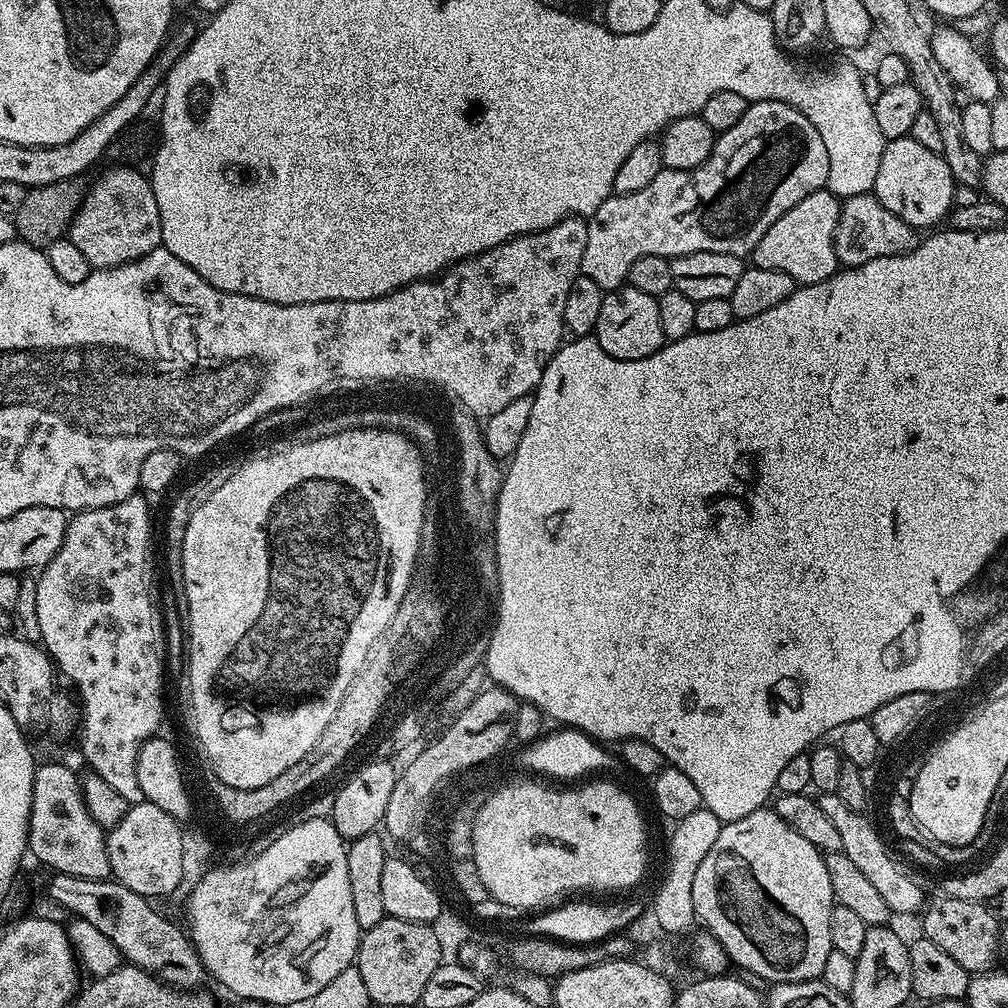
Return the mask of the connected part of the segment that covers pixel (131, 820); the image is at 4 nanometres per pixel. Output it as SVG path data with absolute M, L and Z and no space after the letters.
M147 802L131 805L118 826L111 828L106 836L112 876L139 896L155 898L173 895L182 882L182 836L181 825L170 814L166 814L166 810L158 810L158 806Z

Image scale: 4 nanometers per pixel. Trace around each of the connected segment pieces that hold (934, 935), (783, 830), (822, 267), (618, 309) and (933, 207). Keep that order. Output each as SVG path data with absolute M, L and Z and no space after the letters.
M943 894L937 896L937 900L929 899L922 909L923 939L934 942L934 946L946 950L946 954L950 954L950 958L954 958L954 962L958 962L958 966L962 966L970 974L993 971L997 967L996 955L1000 952L1000 924L996 921L995 914L990 912L986 908L988 906L981 901L971 903L962 898L950 898Z
M771 807L722 824L714 846L694 875L693 900L697 921L724 947L729 961L745 968L749 977L757 976L772 984L821 979L822 966L826 966L826 958L832 952L830 914L834 901L830 874L826 874L822 853L798 830L786 826Z
M821 190L802 198L798 206L786 210L766 234L754 246L750 260L762 270L782 270L790 274L797 285L817 284L830 278L838 271L836 251L834 250L834 232L840 217L841 197L827 190Z
M631 286L616 288L613 292L607 293L602 302L602 310L598 310L598 322L594 339L600 343L602 350L619 360L641 360L658 349L664 347L666 341L662 334L662 322L658 319L658 299L650 294L642 294L642 290Z
M911 134L885 143L874 194L886 210L898 214L898 218L902 218L902 222L911 228L935 229L939 225L936 223L943 221L952 211L956 188L957 183L952 179L950 166L946 166L944 157L934 150L926 150L926 146L918 143Z

